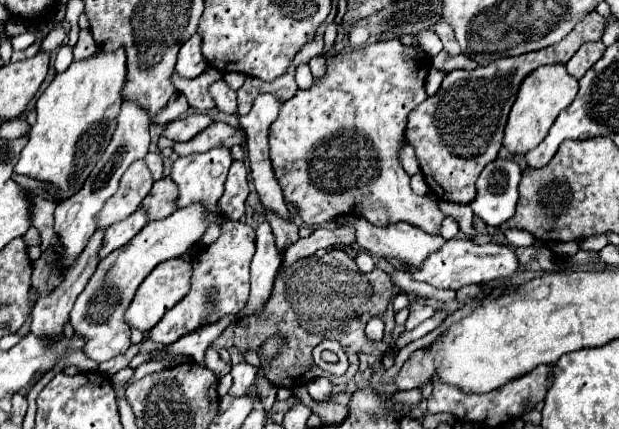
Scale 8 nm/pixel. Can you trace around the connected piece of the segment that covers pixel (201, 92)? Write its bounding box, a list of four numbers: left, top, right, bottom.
[172,67,222,113]

